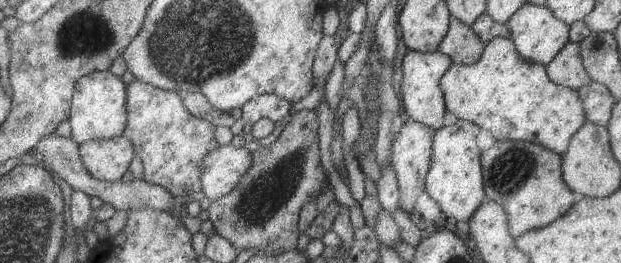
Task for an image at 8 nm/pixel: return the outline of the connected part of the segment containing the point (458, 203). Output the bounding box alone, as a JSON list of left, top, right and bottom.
[424,119,487,223]

